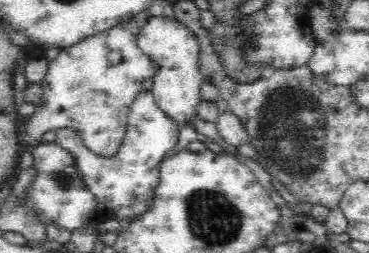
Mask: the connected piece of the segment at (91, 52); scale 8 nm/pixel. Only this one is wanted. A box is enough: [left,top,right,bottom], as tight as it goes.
[19,20,156,158]

